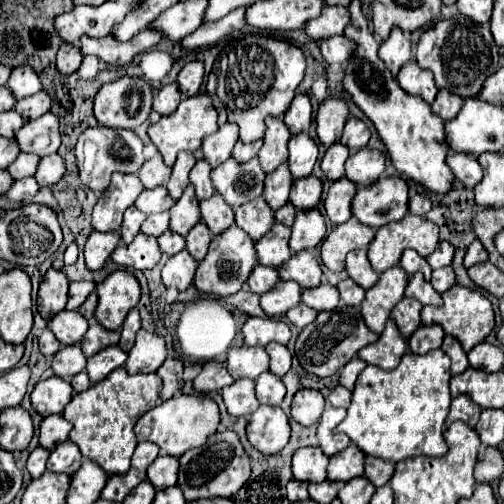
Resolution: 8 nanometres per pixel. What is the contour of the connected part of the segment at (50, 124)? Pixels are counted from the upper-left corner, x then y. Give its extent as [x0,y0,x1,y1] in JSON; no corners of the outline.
[16,112,60,156]

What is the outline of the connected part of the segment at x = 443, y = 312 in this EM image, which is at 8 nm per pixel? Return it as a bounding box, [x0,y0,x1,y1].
[422,286,494,352]

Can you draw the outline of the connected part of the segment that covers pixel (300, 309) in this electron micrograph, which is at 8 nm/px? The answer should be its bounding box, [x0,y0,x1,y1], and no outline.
[286,304,316,328]

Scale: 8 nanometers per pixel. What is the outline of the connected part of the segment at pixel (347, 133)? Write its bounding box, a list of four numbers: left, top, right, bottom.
[340,118,370,150]

